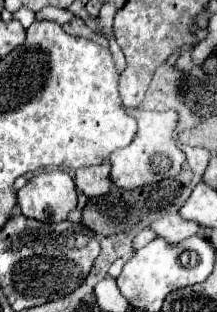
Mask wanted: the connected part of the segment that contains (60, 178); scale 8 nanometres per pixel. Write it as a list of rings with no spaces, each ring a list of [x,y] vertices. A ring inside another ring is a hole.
[[[68,172],[32,176],[16,194],[20,212],[40,222],[62,222],[76,208],[76,186]]]

